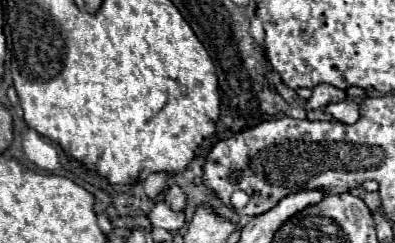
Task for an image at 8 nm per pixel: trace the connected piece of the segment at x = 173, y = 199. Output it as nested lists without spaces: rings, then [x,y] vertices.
[[[173,184],[173,186],[169,186],[169,188],[165,190],[163,200],[165,200],[165,204],[167,204],[171,210],[175,210],[175,212],[179,212],[179,210],[185,208],[185,192],[183,192],[177,184]]]

